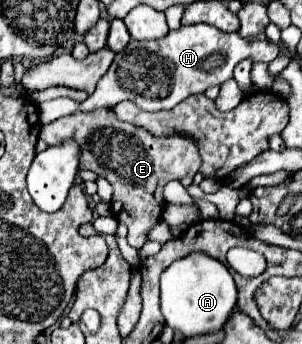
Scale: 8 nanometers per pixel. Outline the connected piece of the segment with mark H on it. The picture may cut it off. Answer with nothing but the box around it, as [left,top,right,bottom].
[38,24,278,124]

